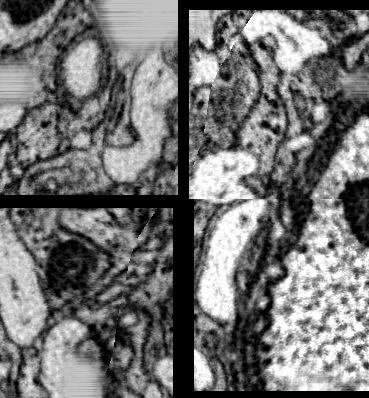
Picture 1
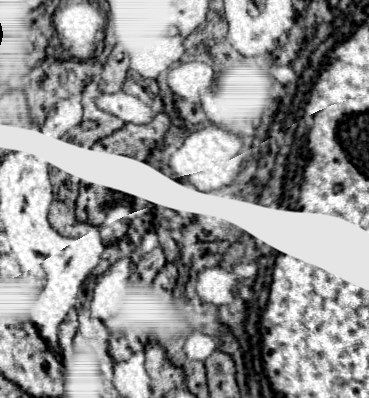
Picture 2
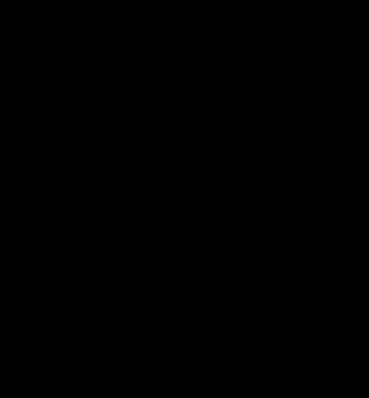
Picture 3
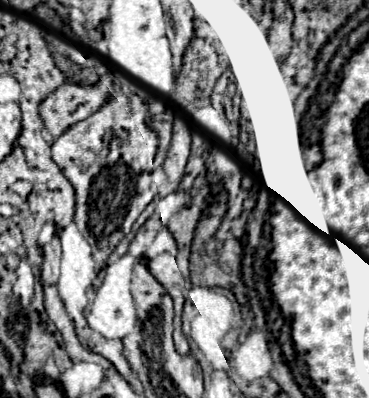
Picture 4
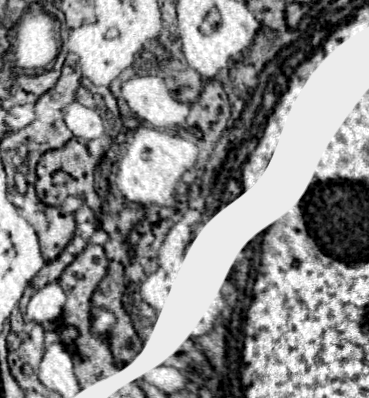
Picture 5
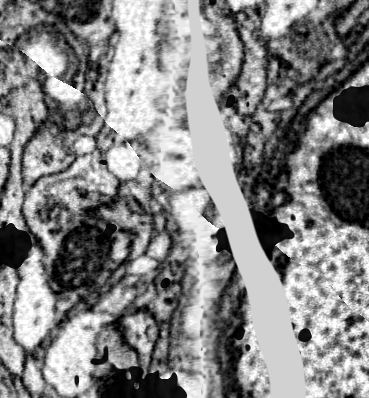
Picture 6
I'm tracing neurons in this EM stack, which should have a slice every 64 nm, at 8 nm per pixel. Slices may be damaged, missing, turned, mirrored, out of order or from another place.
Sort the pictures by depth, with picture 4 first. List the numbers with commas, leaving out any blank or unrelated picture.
4, 6, 1, 5, 2

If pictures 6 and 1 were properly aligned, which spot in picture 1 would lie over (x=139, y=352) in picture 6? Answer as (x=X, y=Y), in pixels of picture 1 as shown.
(x=139, y=334)

